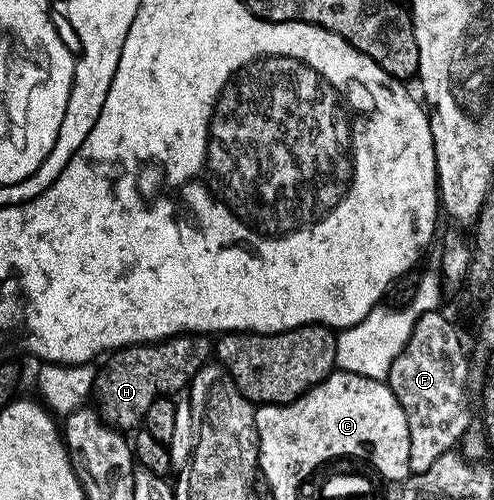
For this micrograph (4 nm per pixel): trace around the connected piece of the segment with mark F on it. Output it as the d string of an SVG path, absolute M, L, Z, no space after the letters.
M441 309L424 312L412 328L408 344L392 360L388 385L408 420L411 474L428 472L440 456L451 453L463 441L470 427L470 398L466 395L466 381L470 366L458 330L442 315Z

